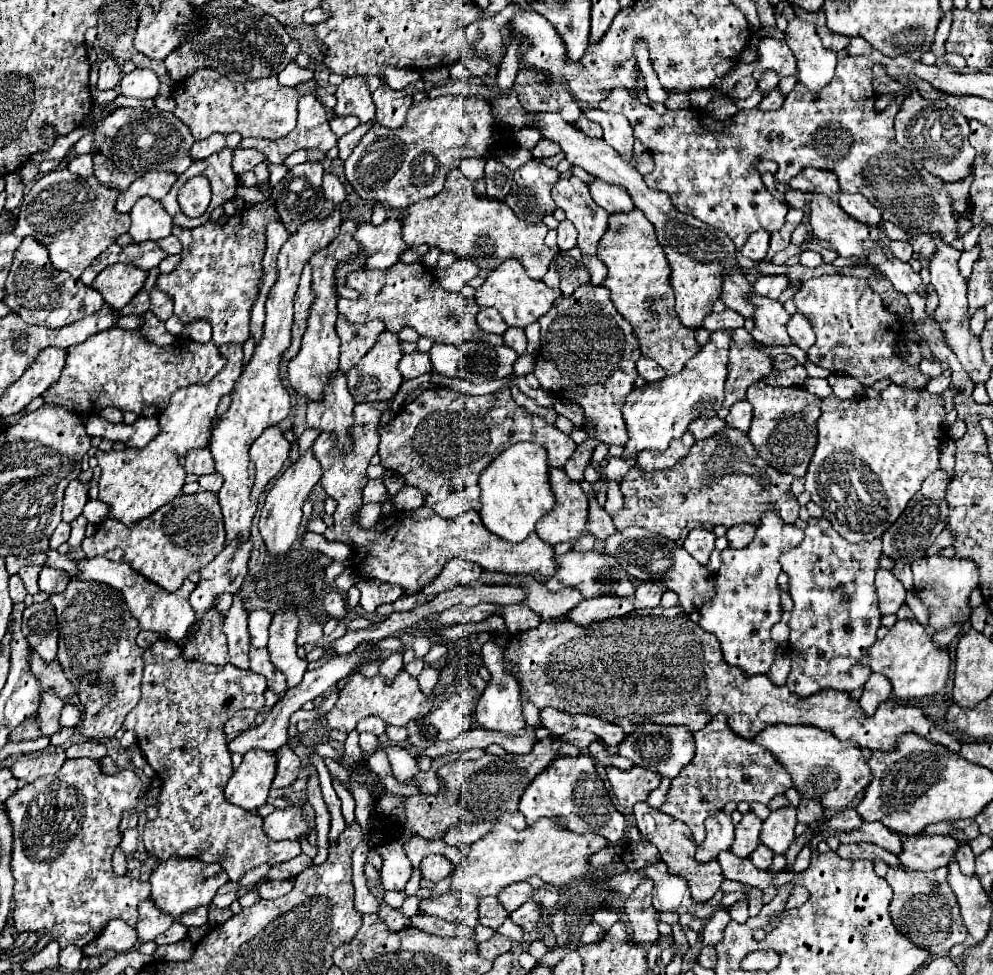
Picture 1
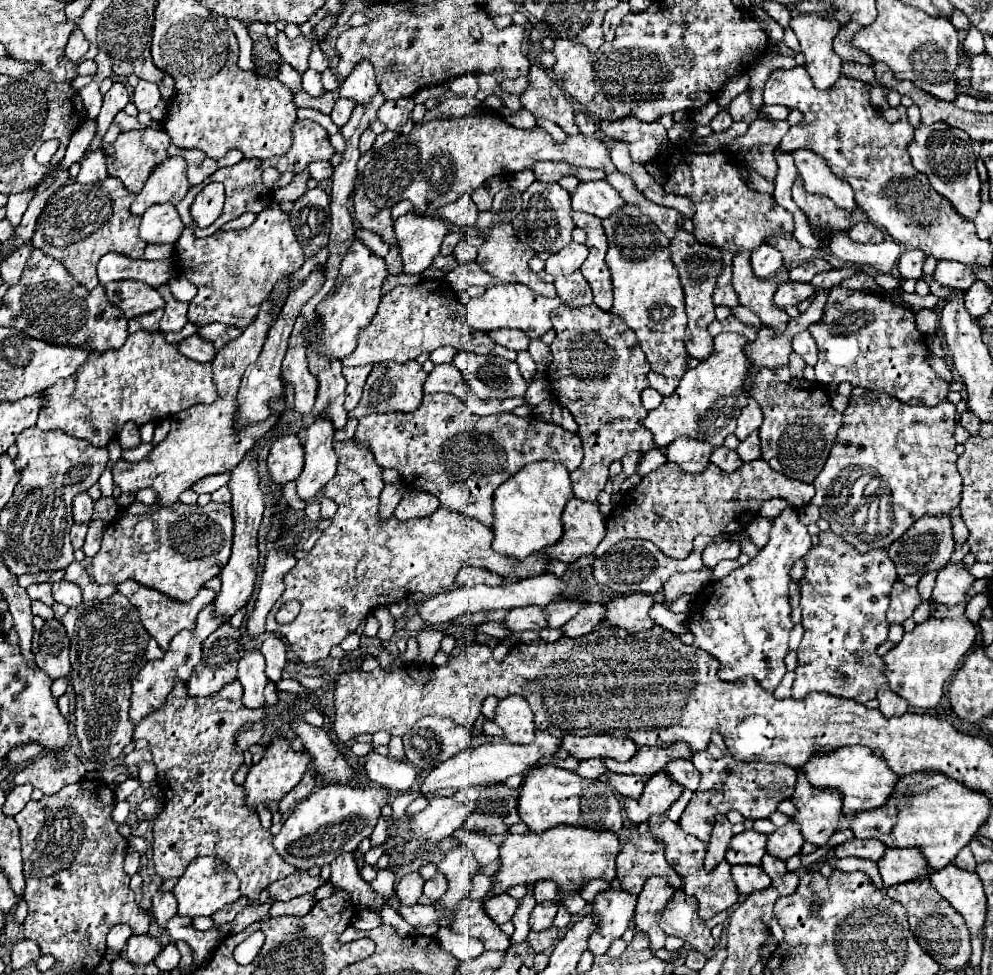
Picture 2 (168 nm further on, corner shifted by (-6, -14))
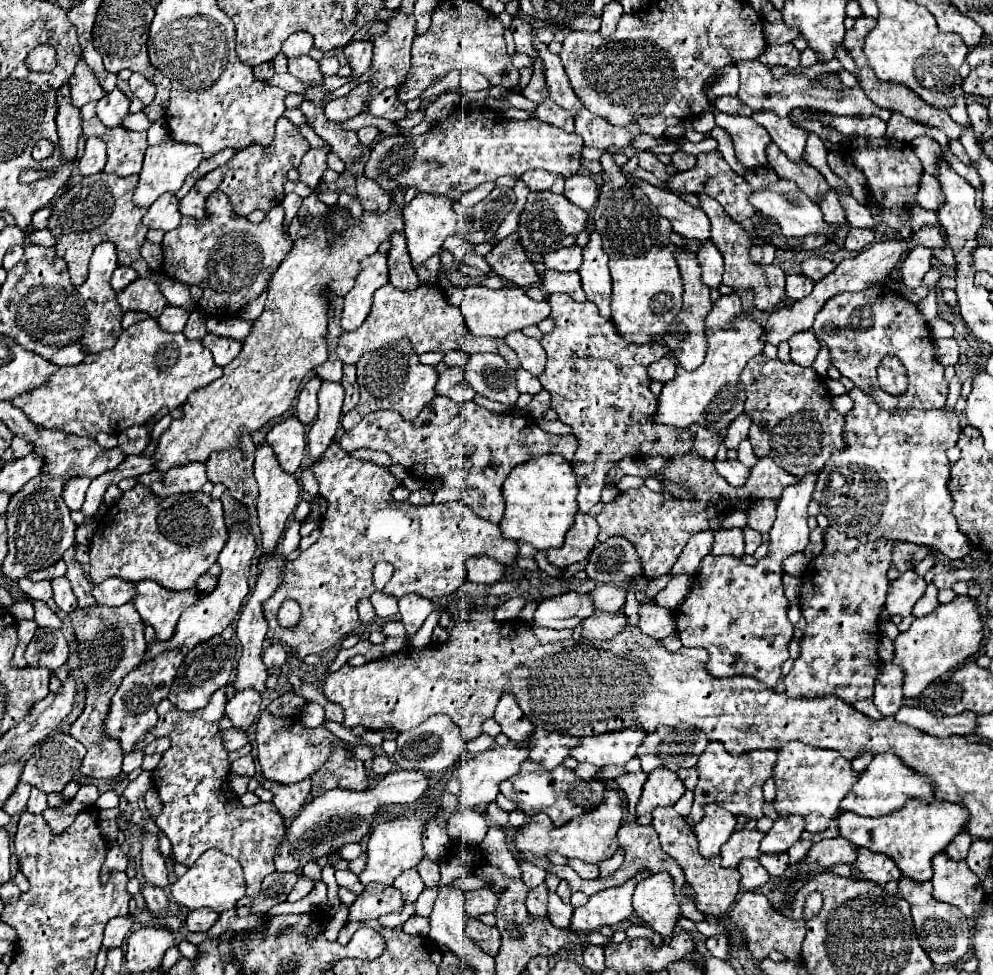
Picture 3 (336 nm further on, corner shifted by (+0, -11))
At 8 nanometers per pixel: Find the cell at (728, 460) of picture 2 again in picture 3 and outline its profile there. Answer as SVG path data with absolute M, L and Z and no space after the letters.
M715 459L713 465L715 465L717 473L721 477L725 477L731 485L743 485L743 481L747 479L747 473L749 473L749 469L739 459L723 459L723 461Z

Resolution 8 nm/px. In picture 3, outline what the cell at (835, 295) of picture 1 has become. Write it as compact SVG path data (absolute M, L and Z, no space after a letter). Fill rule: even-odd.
M875 285L857 293L839 293L831 297L817 313L813 333L829 349L831 365L835 365L843 377L849 377L855 387L869 391L885 409L939 409L945 405L949 385L943 377L943 367L935 359L935 349L929 337L929 327L917 307L905 301L895 289ZM885 355L895 355L907 369L909 387L903 395L885 393L877 385L877 365Z

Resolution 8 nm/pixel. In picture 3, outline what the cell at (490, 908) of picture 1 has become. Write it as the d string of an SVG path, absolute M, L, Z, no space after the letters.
M469 917L467 921L467 935L473 939L473 943L483 949L487 955L495 955L497 949L499 949L499 931L497 927L489 927L485 923L481 923L479 919L475 917Z

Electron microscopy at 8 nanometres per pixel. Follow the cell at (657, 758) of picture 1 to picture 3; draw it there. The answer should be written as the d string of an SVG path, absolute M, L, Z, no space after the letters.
M691 767L691 769L679 769L677 775L679 775L679 779L685 783L687 789L695 789L695 785L697 785L697 777L699 777L695 767Z

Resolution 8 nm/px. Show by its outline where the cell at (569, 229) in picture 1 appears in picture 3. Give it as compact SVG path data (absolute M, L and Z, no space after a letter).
M571 245L571 247L563 247L559 251L551 251L543 255L543 263L547 269L559 271L559 273L567 273L567 271L577 271L579 265L583 263L581 257L581 247L579 245Z

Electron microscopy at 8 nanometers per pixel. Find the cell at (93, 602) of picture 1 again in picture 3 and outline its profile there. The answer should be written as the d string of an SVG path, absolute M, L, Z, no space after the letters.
M125 603L121 607L101 607L101 605L93 605L89 609L77 607L69 613L69 619L73 625L73 633L77 637L77 655L79 655L77 673L79 673L79 681L85 685L87 691L85 709L71 725L69 733L87 749L87 755L81 765L81 773L99 779L113 779L121 773L123 749L117 739L107 735L105 719L111 707L111 697L119 689L123 677L145 657L147 645L143 637L143 621L131 603Z

